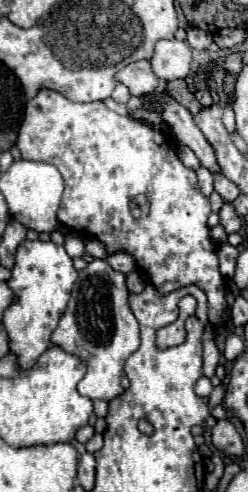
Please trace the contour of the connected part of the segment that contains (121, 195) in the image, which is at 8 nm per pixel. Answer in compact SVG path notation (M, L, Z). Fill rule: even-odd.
M42 89L26 103L16 145L22 159L52 163L62 173L66 185L58 209L62 225L96 237L104 243L108 255L118 251L130 253L160 295L186 285L198 285L208 297L208 321L214 331L224 333L228 329L232 319L226 303L226 279L220 273L216 243L210 237L210 201L200 193L196 173L178 159L174 139L168 139L148 123L110 111L104 103L74 103L58 91Z

